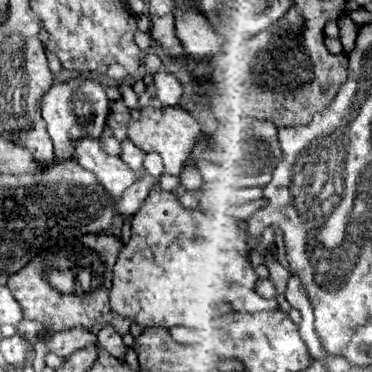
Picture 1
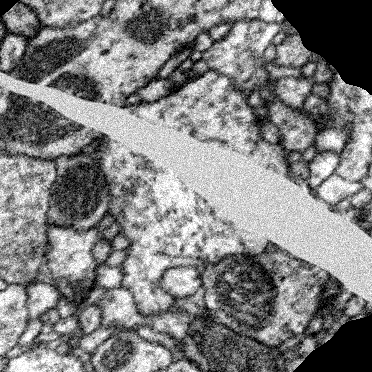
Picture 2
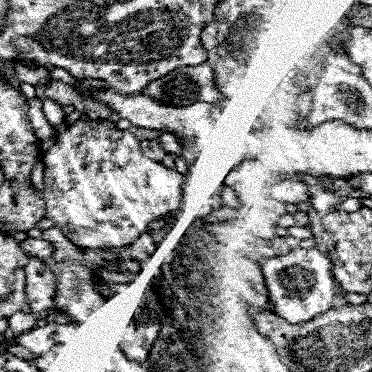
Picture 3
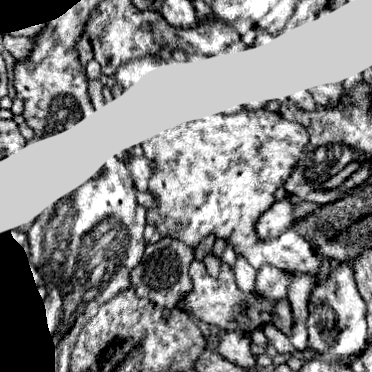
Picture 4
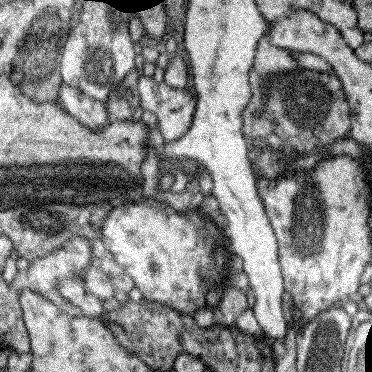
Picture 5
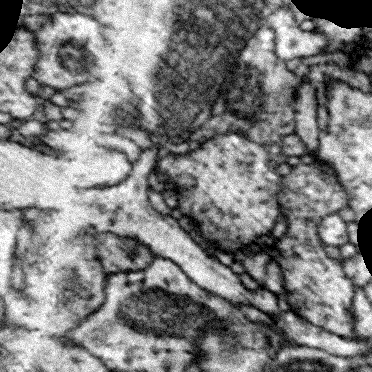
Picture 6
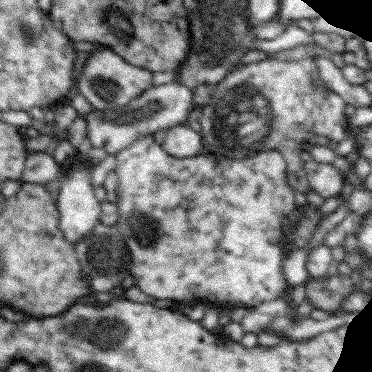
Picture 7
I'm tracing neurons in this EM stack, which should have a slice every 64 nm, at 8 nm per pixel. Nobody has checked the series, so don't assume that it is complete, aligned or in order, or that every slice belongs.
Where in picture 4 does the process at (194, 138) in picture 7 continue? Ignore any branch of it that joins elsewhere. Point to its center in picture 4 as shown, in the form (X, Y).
(276, 219)

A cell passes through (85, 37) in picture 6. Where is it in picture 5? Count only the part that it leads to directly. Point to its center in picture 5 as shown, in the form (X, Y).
(97, 54)

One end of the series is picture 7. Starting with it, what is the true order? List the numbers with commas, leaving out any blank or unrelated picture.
7, 2, 4, 1, 3, 6, 5

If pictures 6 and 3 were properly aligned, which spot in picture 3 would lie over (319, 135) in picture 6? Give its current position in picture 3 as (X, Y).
(23, 261)

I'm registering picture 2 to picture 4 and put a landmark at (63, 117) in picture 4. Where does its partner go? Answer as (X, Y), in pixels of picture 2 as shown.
(143, 29)

